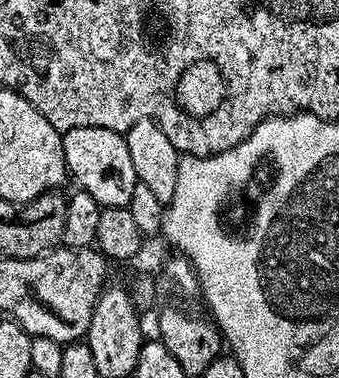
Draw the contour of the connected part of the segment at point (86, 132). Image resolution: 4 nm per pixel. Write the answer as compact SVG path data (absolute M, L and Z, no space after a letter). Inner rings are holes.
M80 127L65 130L62 139L69 176L83 192L93 195L103 208L127 208L132 203L140 184L131 162L128 140L123 134L110 128Z

